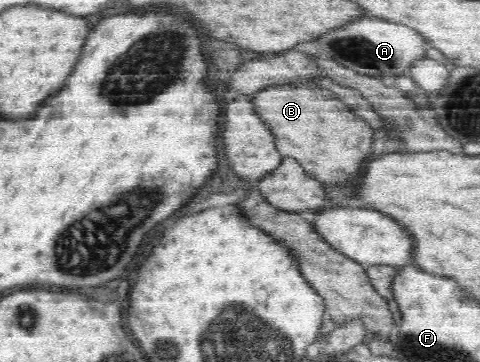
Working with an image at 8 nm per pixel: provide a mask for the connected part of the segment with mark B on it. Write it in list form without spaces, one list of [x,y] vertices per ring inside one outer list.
[[[302,83],[272,85],[270,88],[258,91],[249,99],[255,106],[256,113],[274,132],[276,149],[282,157],[292,157],[298,160],[310,177],[322,183],[342,185],[342,183],[352,183],[360,179],[362,167],[368,161],[368,155],[372,153],[372,138],[375,131],[366,121],[362,121],[356,115],[354,115],[354,125],[352,125],[352,111],[342,103],[342,100],[332,95],[332,91],[322,89],[317,85]]]

